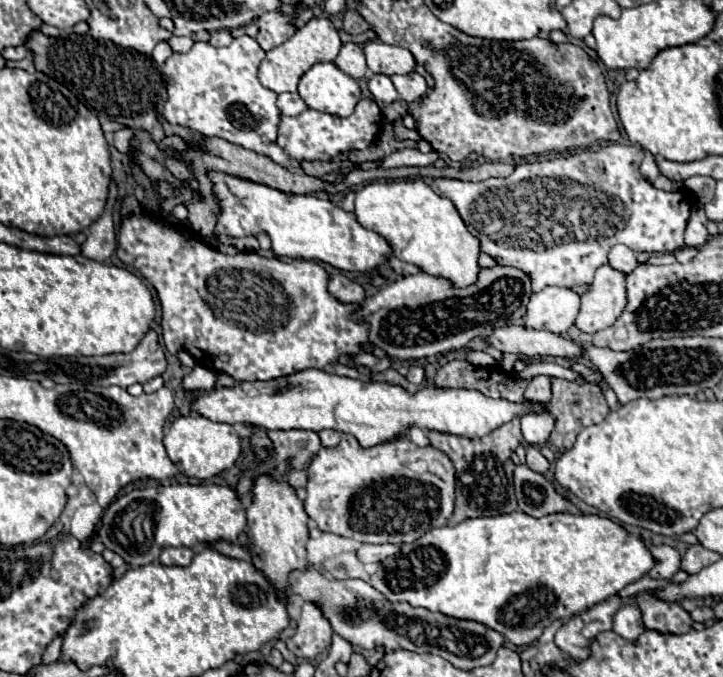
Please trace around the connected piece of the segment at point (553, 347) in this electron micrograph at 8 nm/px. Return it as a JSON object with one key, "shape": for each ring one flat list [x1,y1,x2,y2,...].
{"shape":[[523,325,497,327,487,337,487,343,501,353,515,353,527,359,537,359,545,355,577,359,583,357,583,347,565,335,555,335,549,331,531,331]]}

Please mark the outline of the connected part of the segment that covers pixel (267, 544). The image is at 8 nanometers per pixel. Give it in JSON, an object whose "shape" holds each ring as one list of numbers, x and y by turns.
{"shape":[[255,475,251,499,247,503,247,525,253,565,269,577,269,581,279,593,289,589,287,583,289,571,303,569,309,565,305,551,305,543,309,539,307,513,295,489,289,483,279,483,271,479,271,475]]}

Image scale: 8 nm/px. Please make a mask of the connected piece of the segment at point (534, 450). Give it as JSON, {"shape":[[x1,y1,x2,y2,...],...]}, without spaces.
{"shape":[[527,445,525,447,527,451,527,467,531,471,537,471,537,473,545,473,549,469,549,461,539,453,539,447,533,447,533,445]]}

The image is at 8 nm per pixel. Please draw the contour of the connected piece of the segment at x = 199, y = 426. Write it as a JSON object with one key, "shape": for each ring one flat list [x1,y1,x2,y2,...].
{"shape":[[199,413,191,415,181,415,173,421,169,427,169,433,163,439,163,445,167,449,169,459,181,469,187,477,197,477,197,479,209,479,213,475,219,475,221,471,233,467,241,453,241,443,235,433,235,429,227,423,215,423]]}

